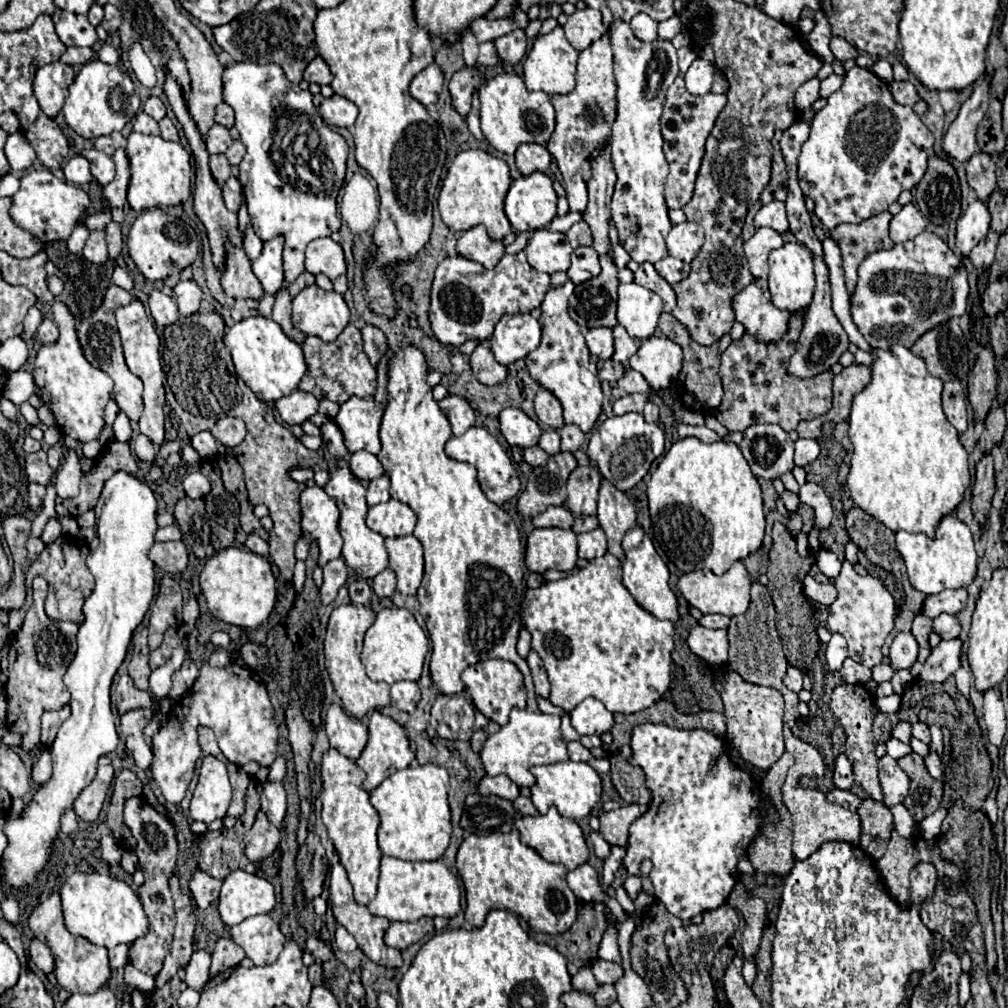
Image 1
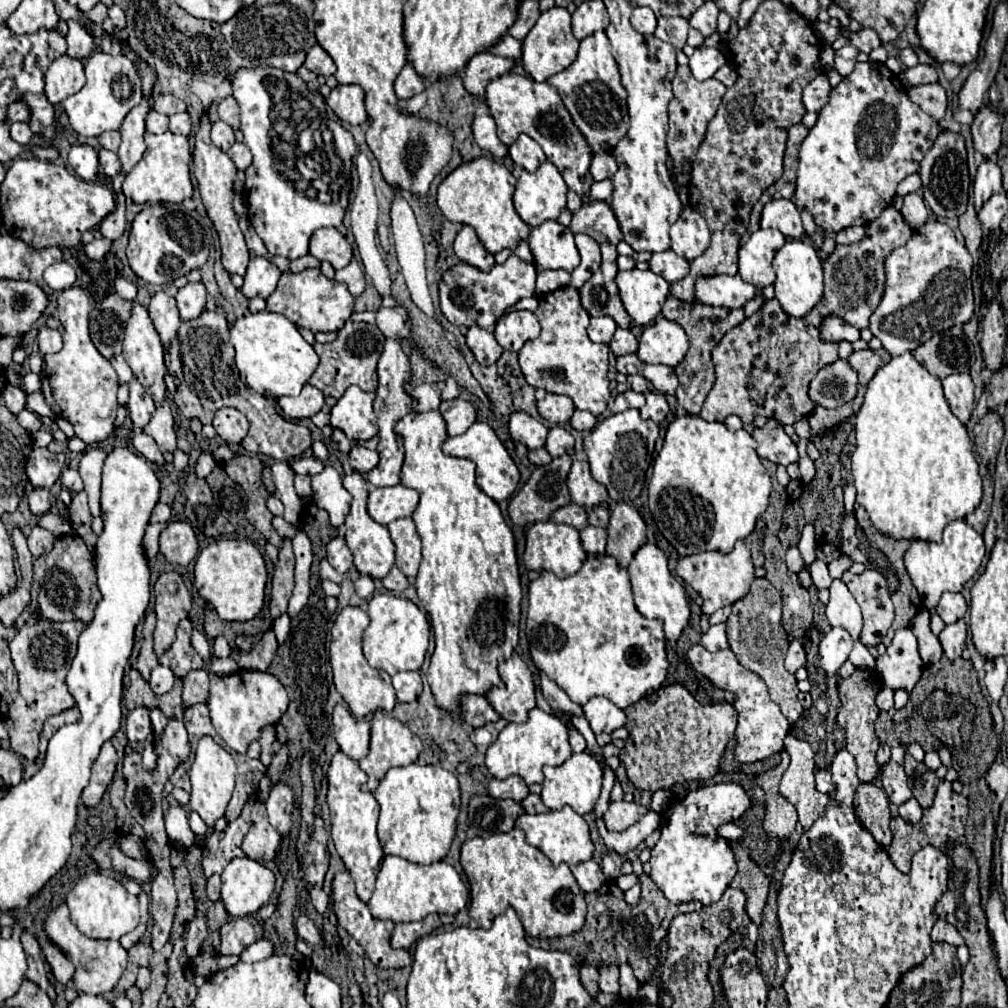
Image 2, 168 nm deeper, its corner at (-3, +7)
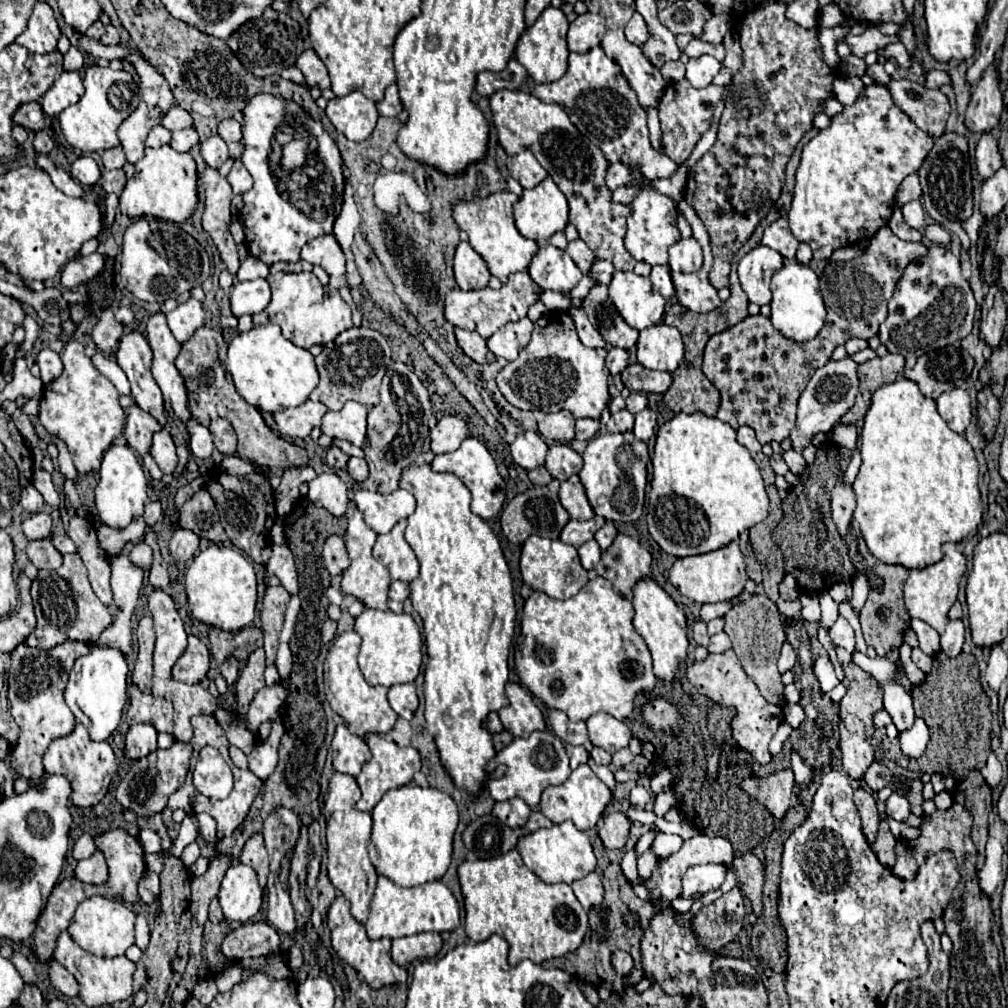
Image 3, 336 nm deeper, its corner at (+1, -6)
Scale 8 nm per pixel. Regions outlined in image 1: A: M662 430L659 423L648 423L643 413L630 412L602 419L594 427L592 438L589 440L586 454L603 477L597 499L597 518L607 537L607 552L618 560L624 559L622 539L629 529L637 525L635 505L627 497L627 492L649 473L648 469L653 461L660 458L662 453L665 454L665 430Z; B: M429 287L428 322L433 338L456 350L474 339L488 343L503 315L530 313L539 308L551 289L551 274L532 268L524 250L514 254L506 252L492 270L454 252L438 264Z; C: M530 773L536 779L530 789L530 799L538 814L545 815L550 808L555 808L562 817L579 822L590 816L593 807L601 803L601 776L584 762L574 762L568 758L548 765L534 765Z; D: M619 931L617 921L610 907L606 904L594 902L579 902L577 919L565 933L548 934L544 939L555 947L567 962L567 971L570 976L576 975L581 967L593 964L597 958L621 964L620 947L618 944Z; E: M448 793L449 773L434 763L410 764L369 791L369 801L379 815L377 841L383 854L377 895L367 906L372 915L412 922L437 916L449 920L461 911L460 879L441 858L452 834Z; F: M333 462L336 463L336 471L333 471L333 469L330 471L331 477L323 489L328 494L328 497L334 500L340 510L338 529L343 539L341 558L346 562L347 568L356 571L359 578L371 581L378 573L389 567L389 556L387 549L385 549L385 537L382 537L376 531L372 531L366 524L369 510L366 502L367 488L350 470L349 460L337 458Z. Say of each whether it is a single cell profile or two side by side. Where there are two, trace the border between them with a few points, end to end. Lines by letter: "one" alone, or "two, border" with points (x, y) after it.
A: two, border (603, 478), (607, 478), (618, 488), (626, 492)
B: one
C: one
D: two, border (603, 904), (606, 926), (597, 947), (597, 957)
E: two, border (383, 855), (388, 854), (413, 861), (441, 858)
F: one

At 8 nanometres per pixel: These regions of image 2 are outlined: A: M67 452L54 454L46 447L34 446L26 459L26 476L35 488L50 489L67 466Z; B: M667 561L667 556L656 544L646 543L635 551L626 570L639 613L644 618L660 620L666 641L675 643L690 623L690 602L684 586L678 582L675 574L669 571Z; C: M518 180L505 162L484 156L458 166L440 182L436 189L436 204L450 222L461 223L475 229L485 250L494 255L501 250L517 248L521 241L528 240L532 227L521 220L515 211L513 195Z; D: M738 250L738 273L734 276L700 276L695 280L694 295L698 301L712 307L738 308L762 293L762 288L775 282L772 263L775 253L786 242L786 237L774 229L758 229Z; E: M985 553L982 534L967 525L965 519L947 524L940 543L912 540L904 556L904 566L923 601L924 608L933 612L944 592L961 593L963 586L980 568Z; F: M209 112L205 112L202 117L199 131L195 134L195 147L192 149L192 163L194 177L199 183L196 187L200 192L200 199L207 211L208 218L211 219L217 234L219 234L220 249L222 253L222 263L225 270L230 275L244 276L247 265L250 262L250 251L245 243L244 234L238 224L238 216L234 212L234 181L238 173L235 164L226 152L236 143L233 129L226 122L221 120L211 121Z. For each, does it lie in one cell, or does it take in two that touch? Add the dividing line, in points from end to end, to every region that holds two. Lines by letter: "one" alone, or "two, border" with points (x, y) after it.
A: one
B: one
C: one
D: two, border (738, 273), (744, 281), (757, 285), (761, 289)
E: one
F: two, border (212, 121), (209, 131), (210, 140), (225, 152)

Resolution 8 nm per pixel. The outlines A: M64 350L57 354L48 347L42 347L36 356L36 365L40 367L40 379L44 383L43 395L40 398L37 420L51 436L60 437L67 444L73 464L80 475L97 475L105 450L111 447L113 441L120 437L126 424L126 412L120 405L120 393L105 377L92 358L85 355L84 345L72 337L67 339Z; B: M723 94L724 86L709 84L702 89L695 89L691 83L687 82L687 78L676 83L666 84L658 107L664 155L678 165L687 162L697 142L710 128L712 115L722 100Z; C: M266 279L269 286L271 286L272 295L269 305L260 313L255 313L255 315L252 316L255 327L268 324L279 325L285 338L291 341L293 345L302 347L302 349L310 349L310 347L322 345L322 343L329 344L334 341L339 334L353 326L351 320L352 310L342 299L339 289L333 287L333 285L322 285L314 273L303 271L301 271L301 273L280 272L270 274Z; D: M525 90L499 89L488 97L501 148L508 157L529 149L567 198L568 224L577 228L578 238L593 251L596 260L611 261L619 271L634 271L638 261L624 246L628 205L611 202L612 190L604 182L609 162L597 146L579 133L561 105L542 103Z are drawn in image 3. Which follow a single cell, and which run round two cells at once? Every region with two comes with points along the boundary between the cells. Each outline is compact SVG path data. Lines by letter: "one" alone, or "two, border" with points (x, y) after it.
A: two, border (60, 354), (60, 361), (63, 365), (62, 370), (55, 378), (44, 384)
B: one
C: one
D: one

